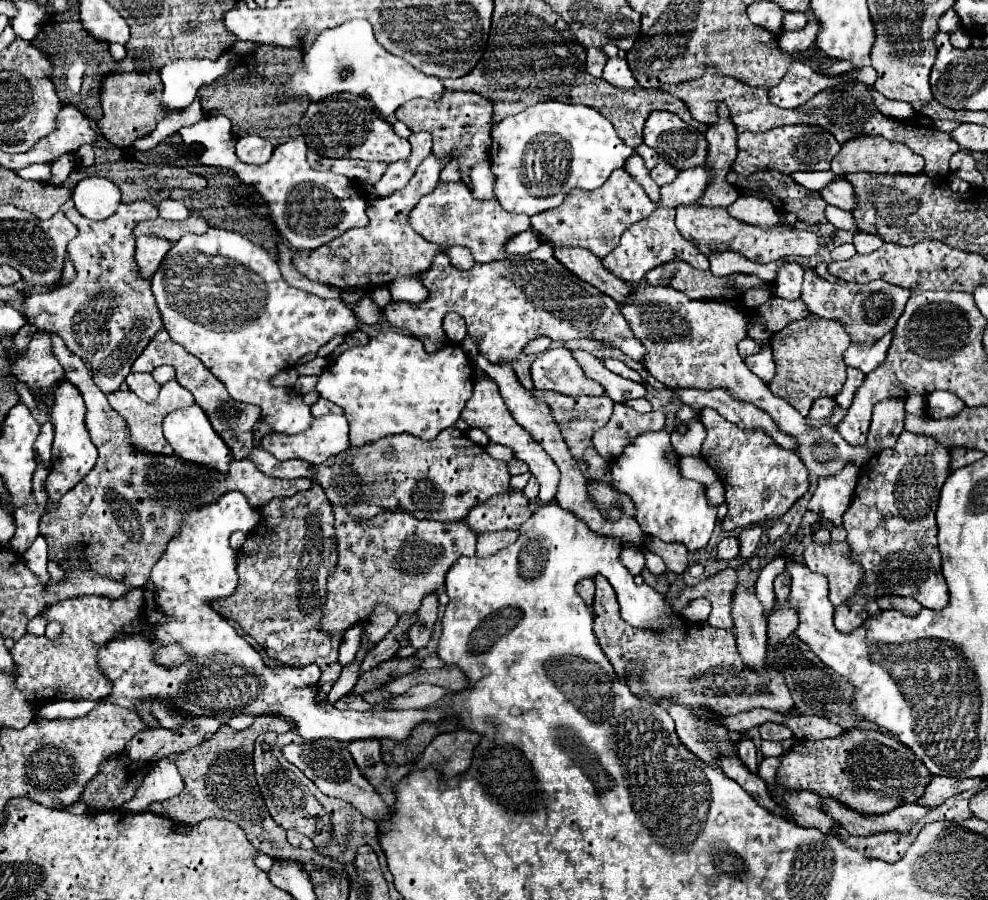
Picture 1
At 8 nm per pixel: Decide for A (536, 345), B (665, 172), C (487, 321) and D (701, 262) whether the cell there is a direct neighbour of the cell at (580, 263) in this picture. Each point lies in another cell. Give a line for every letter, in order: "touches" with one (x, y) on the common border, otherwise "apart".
A: apart
B: apart
C: touches (582, 279)
D: touches (614, 274)

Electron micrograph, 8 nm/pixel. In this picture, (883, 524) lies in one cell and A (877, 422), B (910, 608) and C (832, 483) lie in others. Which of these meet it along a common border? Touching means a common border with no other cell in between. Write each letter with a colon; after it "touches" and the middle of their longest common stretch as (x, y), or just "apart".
A: touches (888, 447)
B: touches (902, 596)
C: touches (852, 495)

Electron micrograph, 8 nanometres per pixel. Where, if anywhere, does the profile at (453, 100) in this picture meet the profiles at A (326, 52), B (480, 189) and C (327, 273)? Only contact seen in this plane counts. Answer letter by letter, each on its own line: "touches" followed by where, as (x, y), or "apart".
A: touches (420, 97)
B: touches (472, 169)
C: touches (440, 156)

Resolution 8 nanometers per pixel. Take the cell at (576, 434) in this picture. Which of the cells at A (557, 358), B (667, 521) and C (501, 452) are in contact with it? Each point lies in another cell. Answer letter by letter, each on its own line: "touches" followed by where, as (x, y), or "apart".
A: touches (567, 394)
B: touches (610, 473)
C: apart

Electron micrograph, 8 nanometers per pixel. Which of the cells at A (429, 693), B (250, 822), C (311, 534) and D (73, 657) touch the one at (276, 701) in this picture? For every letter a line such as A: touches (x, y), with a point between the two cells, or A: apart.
A: touches (407, 709)
B: touches (278, 716)
C: touches (229, 594)
D: touches (101, 667)

